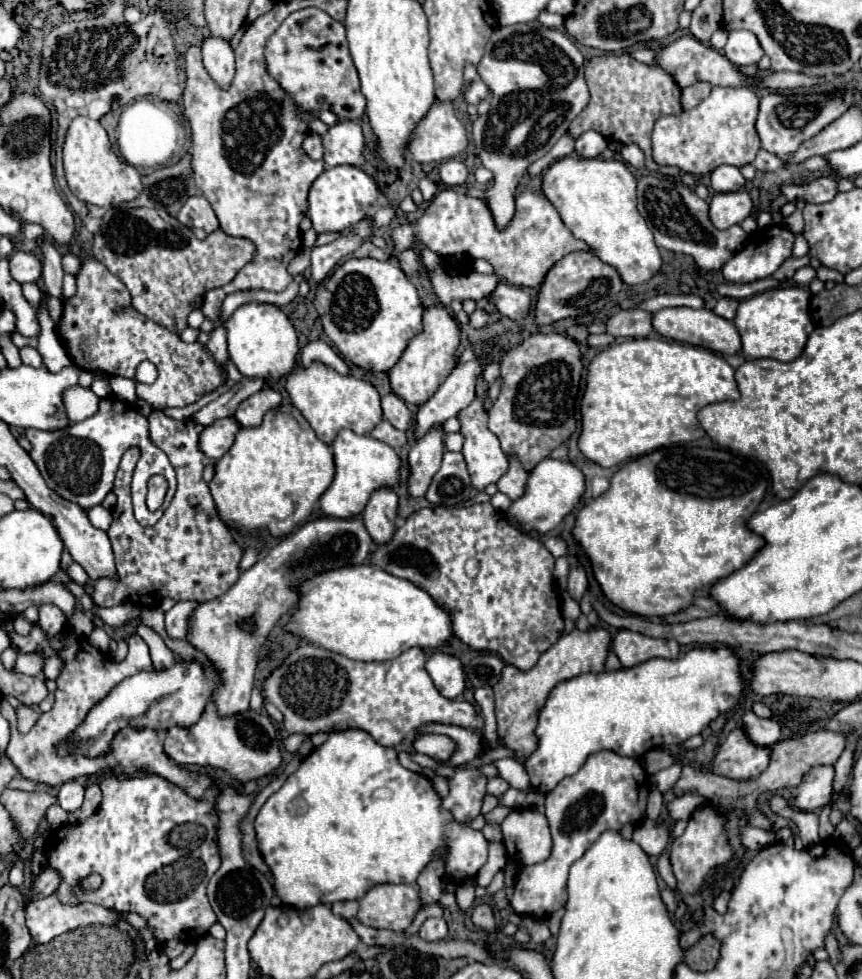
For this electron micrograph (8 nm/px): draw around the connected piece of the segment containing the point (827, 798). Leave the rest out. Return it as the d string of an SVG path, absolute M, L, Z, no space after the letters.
M819 766L807 772L799 786L795 806L799 810L809 810L809 812L827 806L833 798L833 780L835 780L833 766Z

